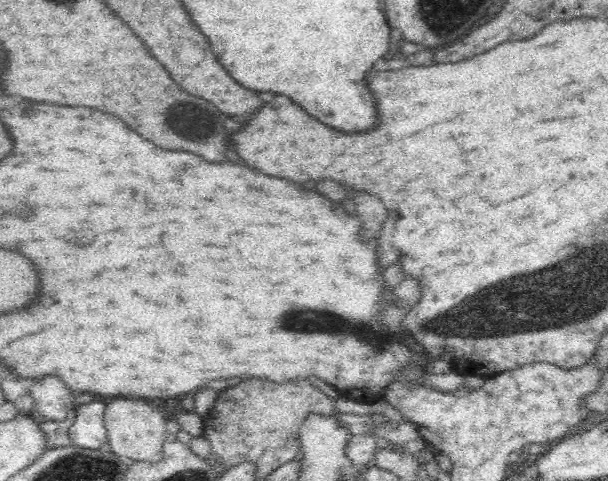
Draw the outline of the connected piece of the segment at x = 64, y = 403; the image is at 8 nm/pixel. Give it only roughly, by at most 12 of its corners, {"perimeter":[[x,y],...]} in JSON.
{"perimeter":[[47,375],[28,388],[43,422],[69,415],[75,394]]}

